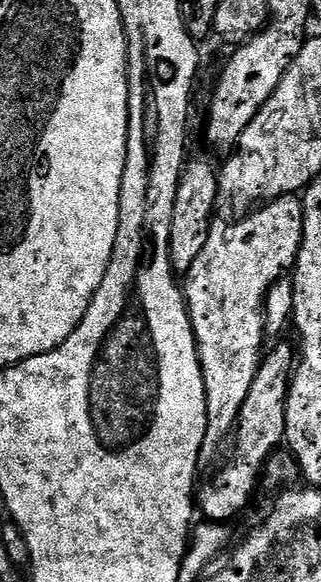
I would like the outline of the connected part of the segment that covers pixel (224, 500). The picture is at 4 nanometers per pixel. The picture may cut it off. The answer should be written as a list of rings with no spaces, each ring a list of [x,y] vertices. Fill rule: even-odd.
[[[294,345],[275,346],[266,351],[265,357],[260,361],[259,371],[253,380],[253,388],[249,388],[249,396],[245,396],[245,404],[241,404],[239,422],[235,425],[233,435],[233,447],[235,455],[220,468],[215,474],[212,482],[207,482],[198,487],[197,490],[197,510],[208,522],[218,522],[220,524],[230,523],[230,518],[235,518],[251,502],[251,497],[255,494],[255,485],[261,482],[261,475],[264,473],[267,462],[271,455],[276,453],[284,445],[285,439],[285,404],[287,403],[287,393],[291,387],[291,375],[295,369],[297,361],[297,350]]]

